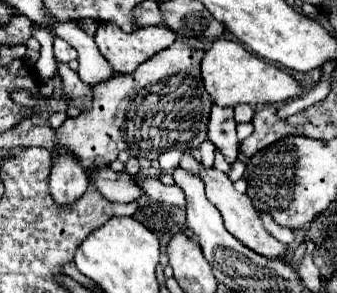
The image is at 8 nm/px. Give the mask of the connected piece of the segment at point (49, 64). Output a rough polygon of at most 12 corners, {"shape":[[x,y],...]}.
{"shape":[[34,33],[40,59],[34,63],[40,79],[56,75],[50,33]]}

